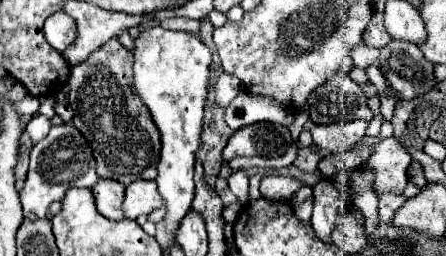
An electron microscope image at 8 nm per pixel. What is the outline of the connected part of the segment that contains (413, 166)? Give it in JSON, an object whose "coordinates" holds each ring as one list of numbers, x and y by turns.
{"coordinates":[[417,161,411,162,408,169,408,174,410,181,412,181,412,183,416,183,420,189,428,185,428,181,426,181,426,177,424,177,424,171,422,171,422,165]]}

